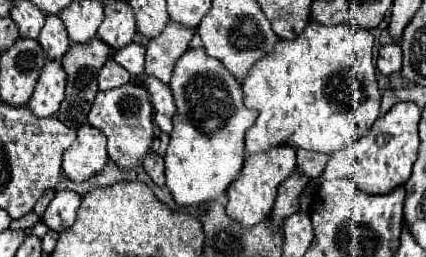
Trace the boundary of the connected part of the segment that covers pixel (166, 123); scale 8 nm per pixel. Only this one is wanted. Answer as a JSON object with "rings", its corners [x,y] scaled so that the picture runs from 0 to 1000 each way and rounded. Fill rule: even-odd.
{"rings":[[[354,296],[340,304],[336,335],[345,342],[345,358],[354,374],[364,482],[378,498],[378,514],[397,521],[406,498],[401,451],[411,444],[411,397],[406,397],[406,366],[401,366],[397,335],[387,319],[378,319],[373,304],[354,304]]]}

